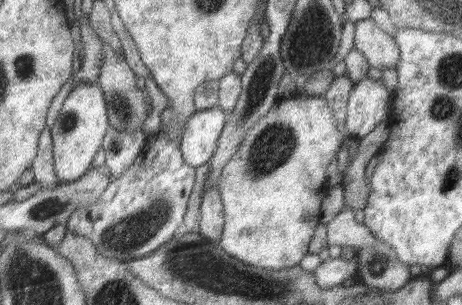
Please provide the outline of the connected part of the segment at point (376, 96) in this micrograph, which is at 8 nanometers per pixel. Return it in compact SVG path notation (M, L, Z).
M365 77L360 79L350 91L346 127L357 139L368 135L388 116L391 94L381 81Z

